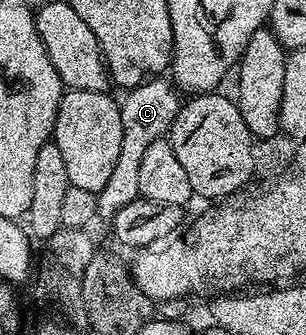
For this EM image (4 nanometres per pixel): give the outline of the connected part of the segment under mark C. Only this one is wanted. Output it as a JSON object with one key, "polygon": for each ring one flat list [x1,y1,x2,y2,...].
{"polygon":[[154,76,148,82,132,87,126,94,129,95,125,99,122,97,119,102,123,120,123,144,119,148,119,160,111,171,107,185,97,195,97,213,102,219,105,217,105,220,112,219,113,214,123,208,123,204,141,197,139,163,142,162,150,144,155,144,155,140,168,135,171,124,183,105,182,99,177,99,177,86,165,76]]}

